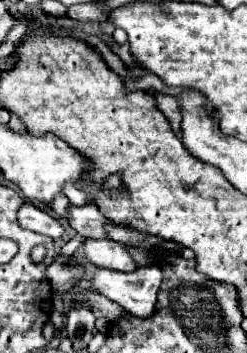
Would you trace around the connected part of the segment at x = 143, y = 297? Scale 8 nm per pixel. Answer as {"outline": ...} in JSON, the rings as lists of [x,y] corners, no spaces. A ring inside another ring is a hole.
{"outline":[[[157,264],[137,268],[129,274],[97,268],[93,286],[109,300],[123,306],[129,314],[139,318],[151,318],[155,314],[157,290],[161,286],[161,280],[163,274]]]}

